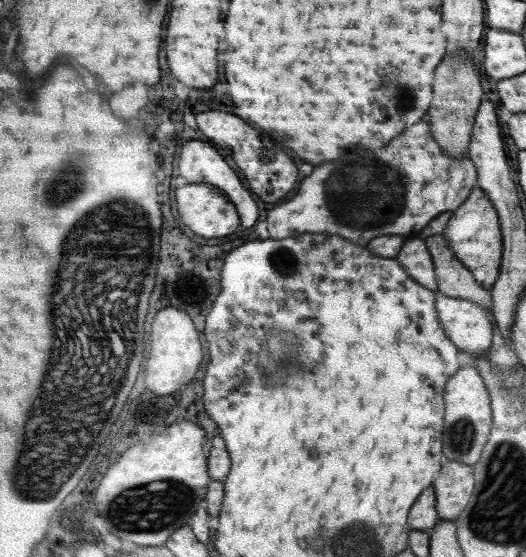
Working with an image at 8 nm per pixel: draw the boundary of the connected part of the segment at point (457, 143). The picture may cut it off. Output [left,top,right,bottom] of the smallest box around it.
[426,54,485,160]

